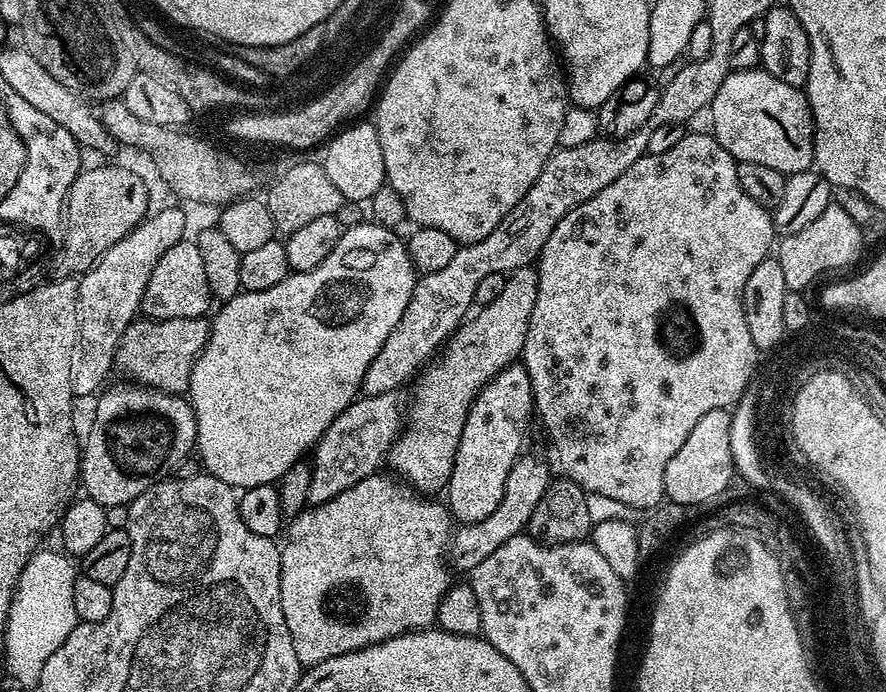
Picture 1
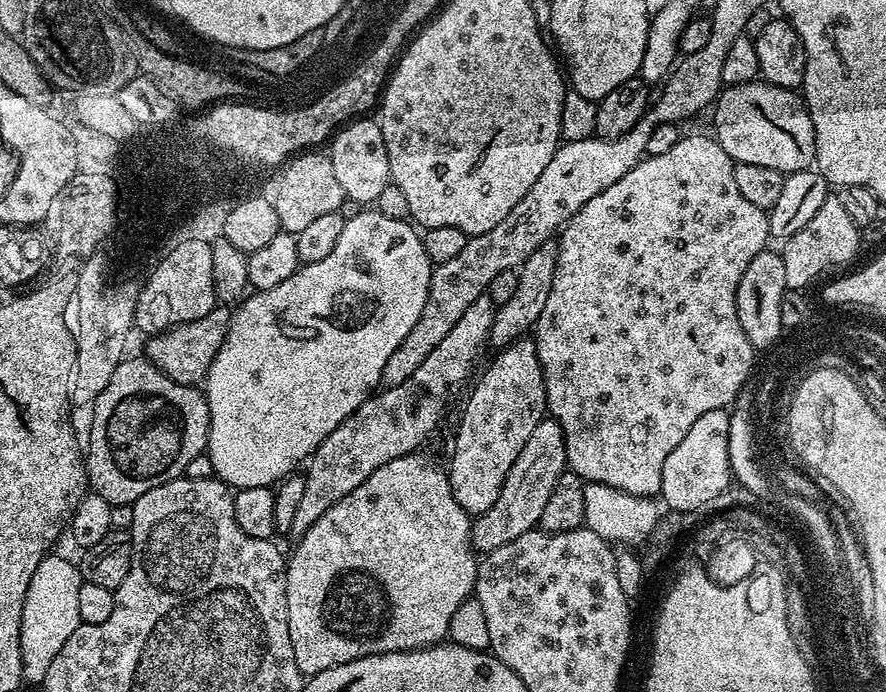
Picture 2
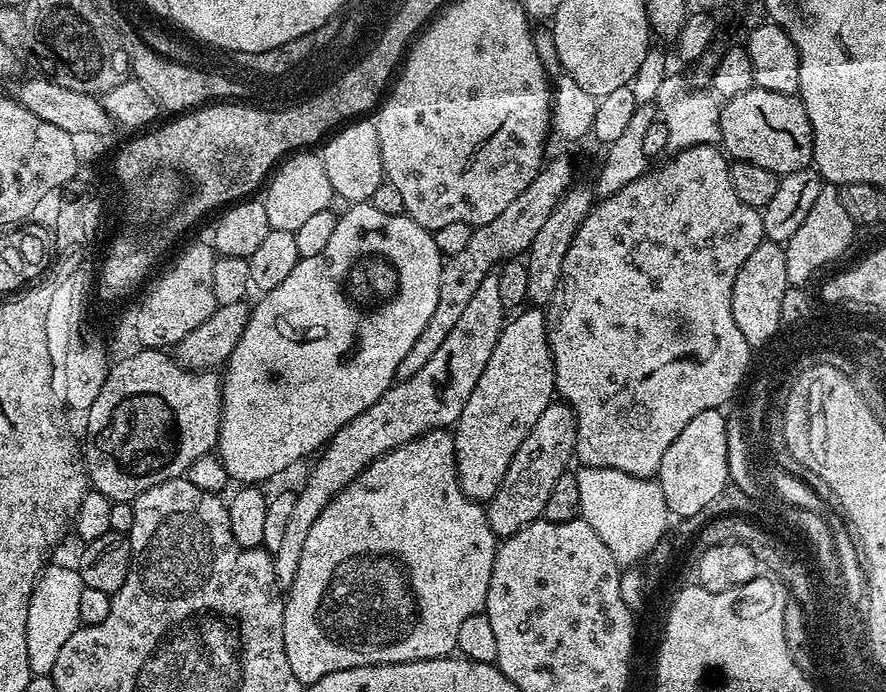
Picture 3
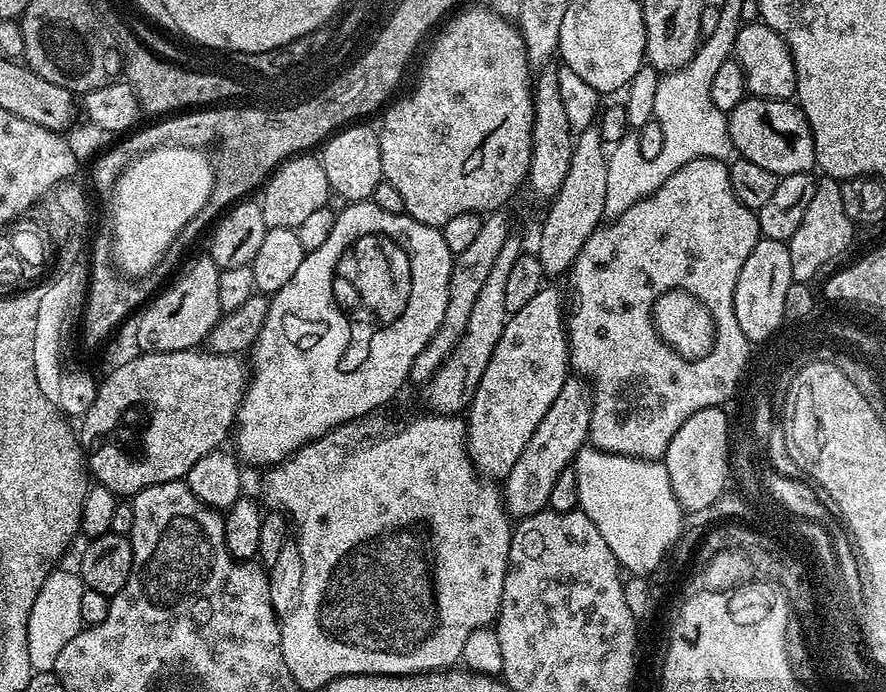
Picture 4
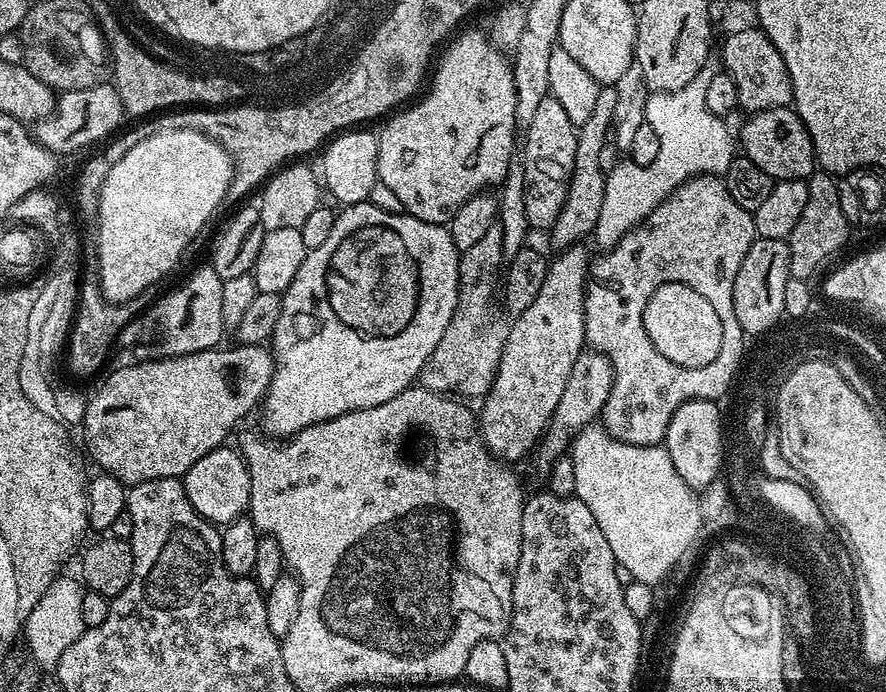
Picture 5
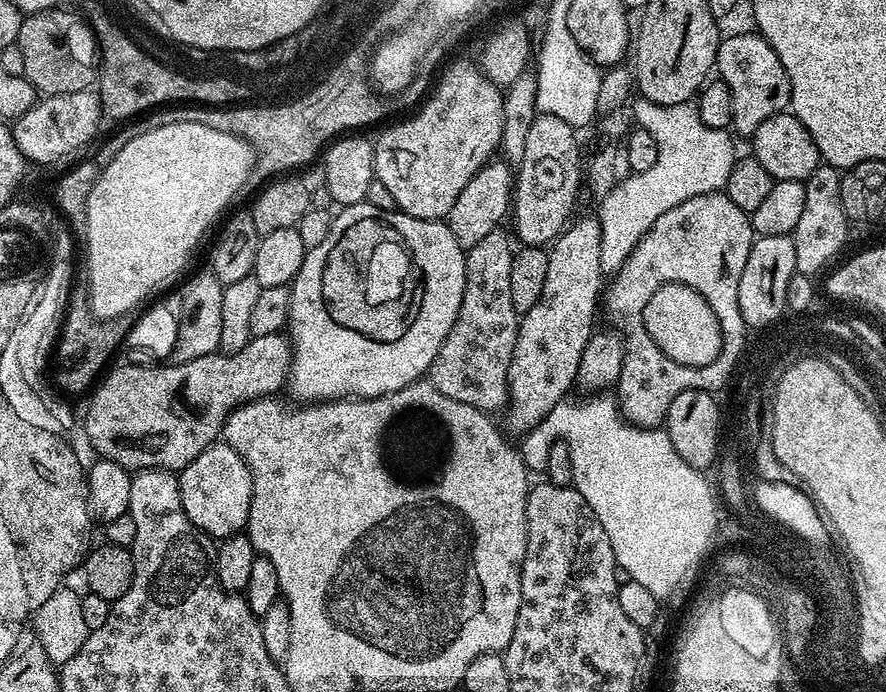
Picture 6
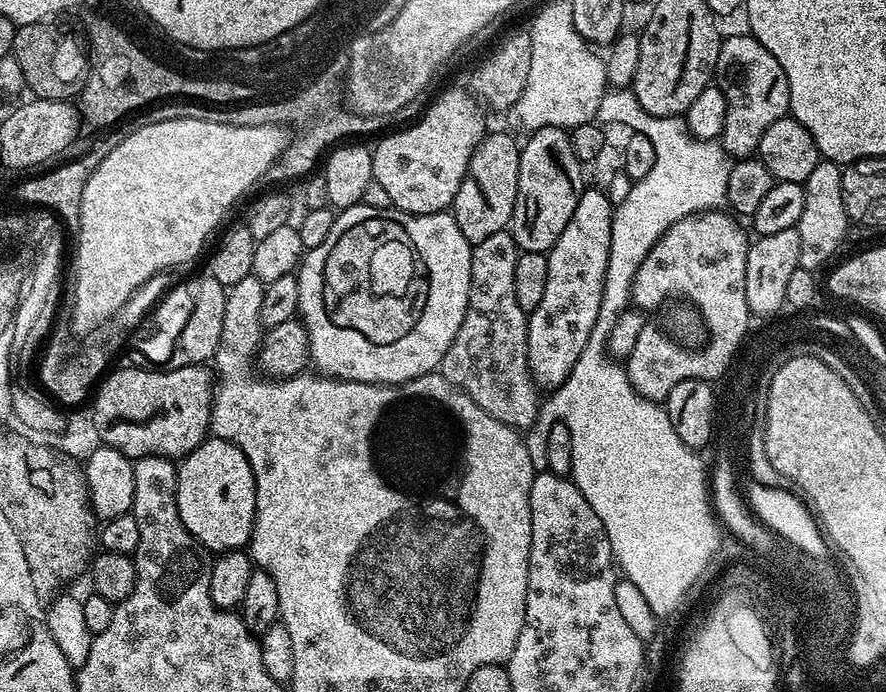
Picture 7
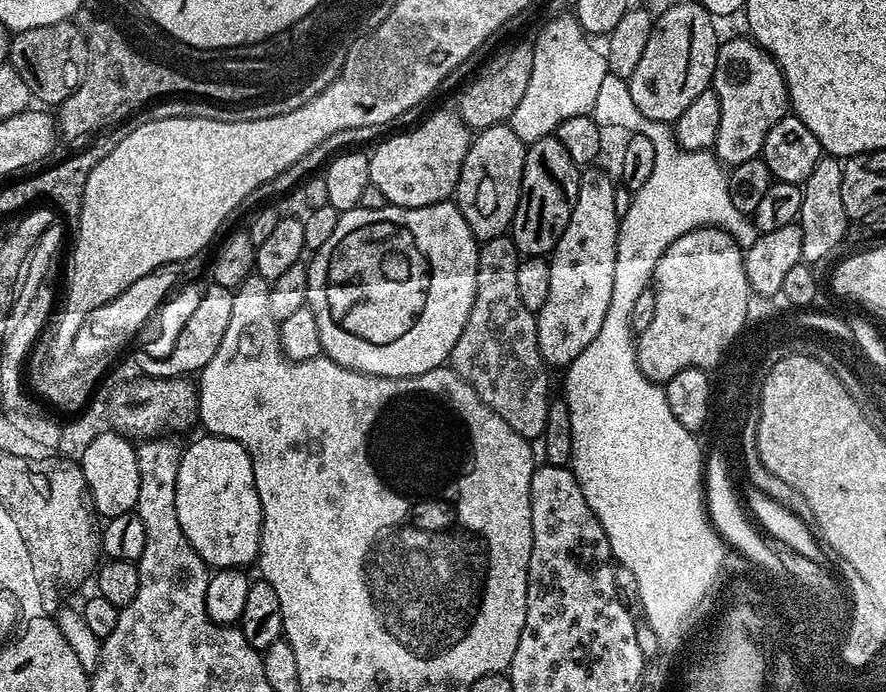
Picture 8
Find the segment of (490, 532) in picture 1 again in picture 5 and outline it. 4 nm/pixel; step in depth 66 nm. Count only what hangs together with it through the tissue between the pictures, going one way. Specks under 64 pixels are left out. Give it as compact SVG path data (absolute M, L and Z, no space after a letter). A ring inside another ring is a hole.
M586 348L580 352L570 370L569 381L562 390L562 395L555 407L554 414L548 421L544 435L536 447L536 455L545 464L551 464L560 456L565 455L571 447L573 437L578 431L589 427L603 413L606 398L609 397L615 380L612 361L592 349Z

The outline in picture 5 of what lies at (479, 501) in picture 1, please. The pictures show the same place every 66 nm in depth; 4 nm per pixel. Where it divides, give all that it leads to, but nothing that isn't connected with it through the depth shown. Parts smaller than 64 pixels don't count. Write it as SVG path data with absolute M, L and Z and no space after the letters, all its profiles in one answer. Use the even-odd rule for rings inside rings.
M573 246L563 249L557 256L560 257L549 263L546 282L542 282L542 290L538 290L538 298L534 298L531 306L527 310L522 310L522 314L511 321L502 358L494 374L494 382L488 393L482 397L481 404L484 405L478 408L480 437L497 460L505 462L520 460L528 451L531 453L537 447L548 421L554 414L562 390L569 381L570 370L573 369L580 352L586 348L584 289L590 276L590 255L588 256L584 246Z

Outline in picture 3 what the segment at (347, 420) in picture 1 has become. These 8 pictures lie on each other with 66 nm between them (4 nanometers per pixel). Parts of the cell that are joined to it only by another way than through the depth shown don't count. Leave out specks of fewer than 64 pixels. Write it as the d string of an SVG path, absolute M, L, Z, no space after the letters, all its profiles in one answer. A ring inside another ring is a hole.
M493 270L474 290L474 297L462 310L457 325L446 334L445 341L426 365L410 378L393 383L374 405L335 432L316 458L318 460L309 472L304 488L297 491L285 537L273 553L276 581L280 587L292 586L310 528L342 489L386 453L416 440L422 433L441 431L455 425L490 360L505 323L506 309L499 295L498 272Z

